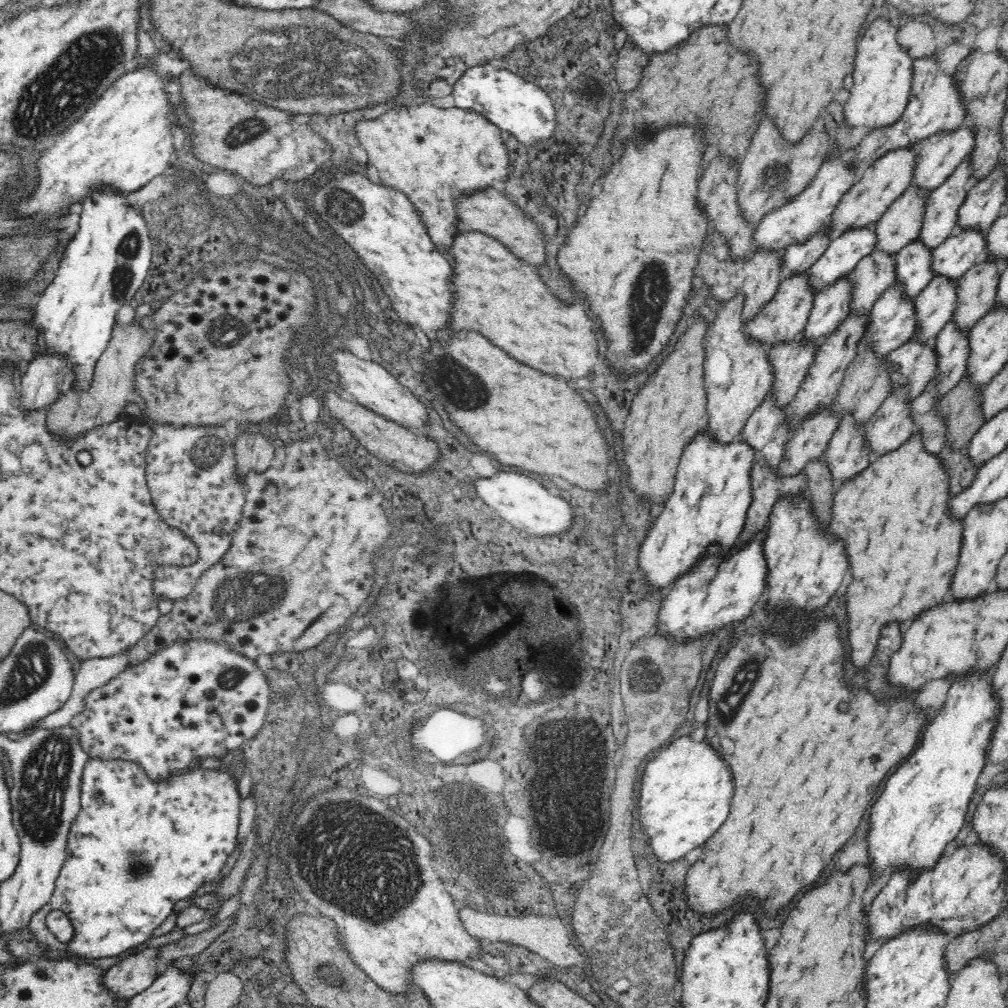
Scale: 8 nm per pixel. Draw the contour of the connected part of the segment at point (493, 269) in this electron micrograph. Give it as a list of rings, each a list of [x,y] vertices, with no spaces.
[[[464,232],[454,238],[452,244],[452,258],[454,258],[454,286],[456,286],[456,306],[454,306],[454,320],[450,324],[452,330],[476,330],[484,334],[490,342],[496,342],[504,352],[512,354],[512,358],[542,370],[546,374],[560,374],[570,380],[586,378],[594,372],[598,364],[598,332],[594,332],[594,320],[588,316],[590,310],[584,310],[584,304],[568,304],[560,302],[556,294],[548,290],[542,278],[534,272],[530,262],[516,256],[512,248],[488,234],[480,232]]]

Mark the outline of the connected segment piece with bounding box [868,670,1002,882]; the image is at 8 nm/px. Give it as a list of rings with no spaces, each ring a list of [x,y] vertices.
[[[970,670],[968,674],[960,674],[954,678],[954,684],[948,692],[948,698],[942,710],[936,712],[936,718],[928,724],[920,746],[914,750],[906,762],[902,762],[892,774],[882,790],[882,796],[876,800],[872,816],[870,816],[870,834],[868,834],[868,854],[872,860],[872,882],[888,868],[932,868],[946,846],[958,838],[962,824],[966,820],[968,804],[972,800],[974,786],[982,768],[988,764],[988,750],[992,746],[992,734],[1000,722],[1000,696],[994,686],[994,676],[988,670]]]

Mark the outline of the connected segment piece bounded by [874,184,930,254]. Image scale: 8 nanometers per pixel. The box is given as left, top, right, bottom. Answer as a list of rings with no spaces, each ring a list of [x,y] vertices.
[[[914,184],[904,194],[900,194],[874,224],[878,234],[876,248],[898,254],[900,248],[918,238],[922,232],[928,198],[930,190],[918,188]]]

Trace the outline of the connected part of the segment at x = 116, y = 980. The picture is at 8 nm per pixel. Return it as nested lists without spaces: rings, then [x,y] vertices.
[[[146,948],[138,954],[132,954],[120,960],[106,972],[106,986],[122,998],[134,998],[148,986],[152,986],[156,978],[156,970],[164,968],[160,964],[160,948]]]

